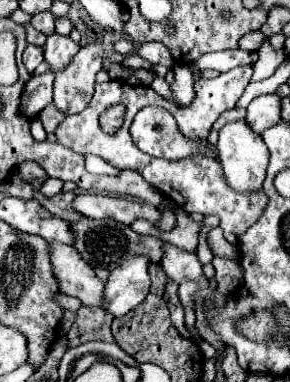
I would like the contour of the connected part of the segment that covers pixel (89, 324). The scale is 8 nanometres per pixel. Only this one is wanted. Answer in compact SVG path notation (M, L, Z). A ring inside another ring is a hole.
M82 306L76 312L76 320L74 320L72 328L68 330L68 348L74 348L74 346L90 342L90 340L114 342L114 336L110 334L112 320L114 320L114 316L110 316L110 312L104 308Z

